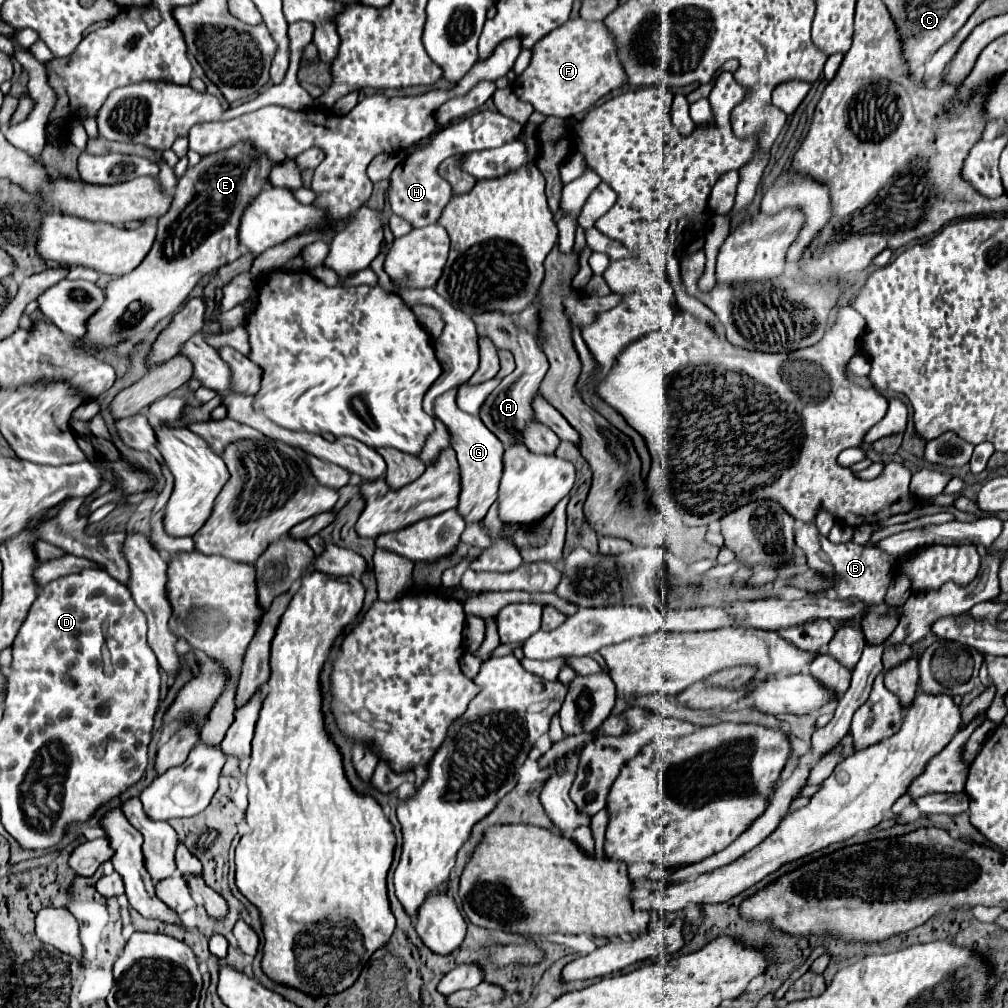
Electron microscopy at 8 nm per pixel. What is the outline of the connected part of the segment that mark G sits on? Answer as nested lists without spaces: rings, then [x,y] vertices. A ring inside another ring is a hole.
[[[452,388],[444,394],[440,394],[440,398],[436,398],[434,416],[446,426],[446,430],[450,434],[450,446],[458,456],[460,474],[462,474],[462,492],[460,492],[458,512],[466,518],[466,522],[480,522],[486,516],[488,508],[498,498],[504,444],[480,422],[478,416],[458,410],[456,392],[458,392],[458,388]]]

